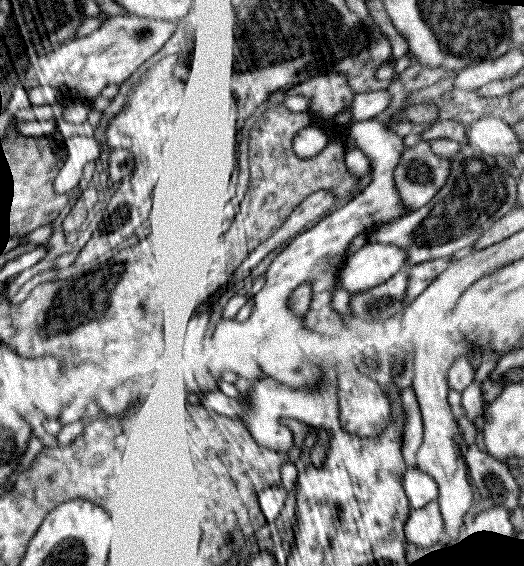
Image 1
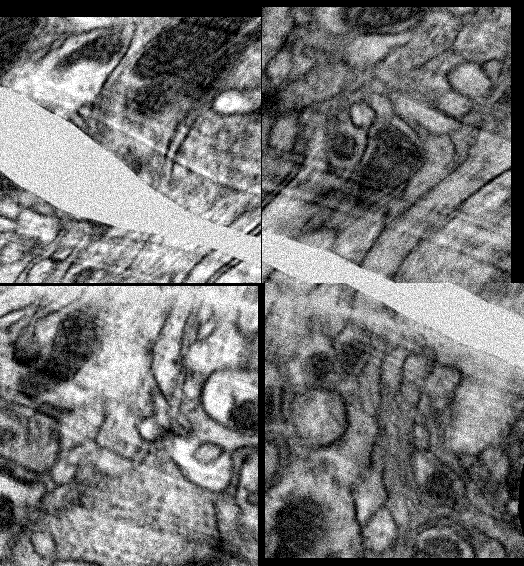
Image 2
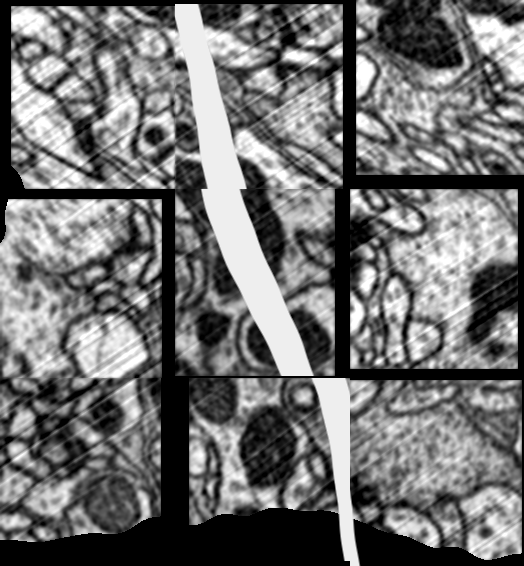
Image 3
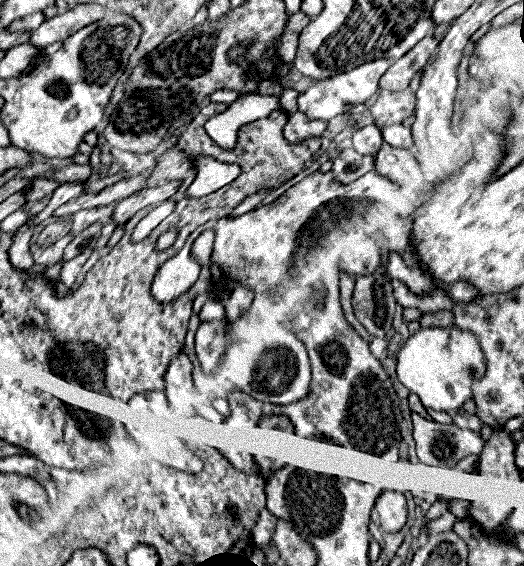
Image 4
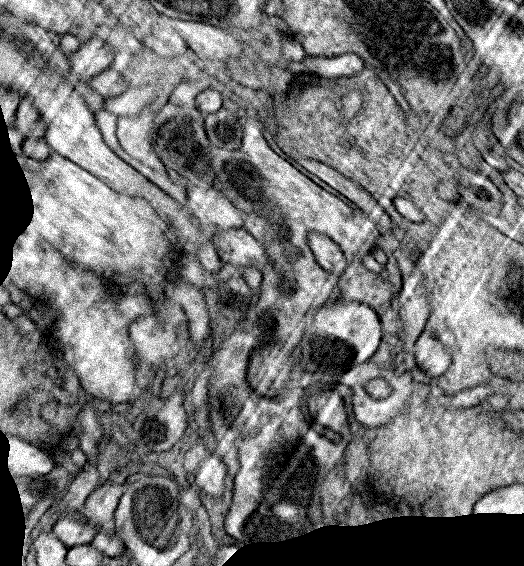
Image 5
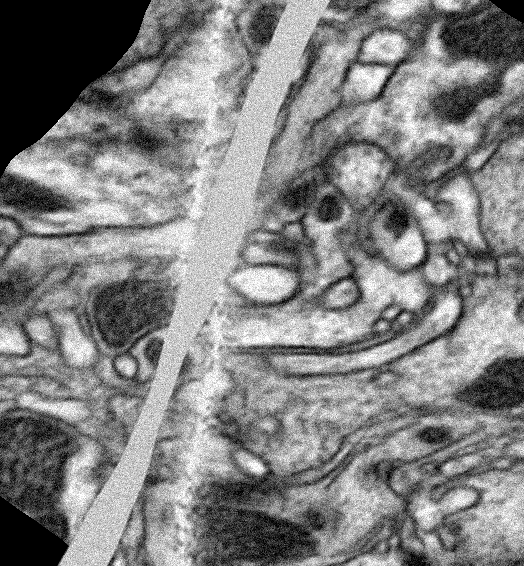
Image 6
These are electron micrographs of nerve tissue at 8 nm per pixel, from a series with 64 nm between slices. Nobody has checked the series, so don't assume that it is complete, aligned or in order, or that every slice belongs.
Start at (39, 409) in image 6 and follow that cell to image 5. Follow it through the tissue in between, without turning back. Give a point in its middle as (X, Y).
(206, 42)

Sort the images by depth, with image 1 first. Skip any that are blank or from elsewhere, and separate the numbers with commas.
1, 6, 2, 5, 3, 4

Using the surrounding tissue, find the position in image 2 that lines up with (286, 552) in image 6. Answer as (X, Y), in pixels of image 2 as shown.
(155, 52)

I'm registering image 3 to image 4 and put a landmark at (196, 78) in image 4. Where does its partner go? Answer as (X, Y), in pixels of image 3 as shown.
(382, 11)

